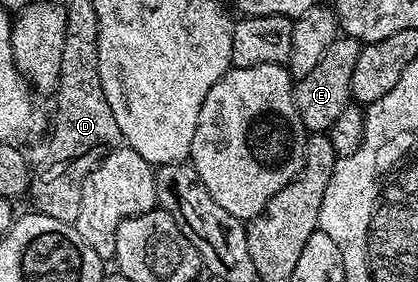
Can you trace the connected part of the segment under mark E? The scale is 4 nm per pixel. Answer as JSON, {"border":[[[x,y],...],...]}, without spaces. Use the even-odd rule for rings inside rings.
{"border":[[[339,35],[324,51],[324,59],[308,71],[308,75],[297,78],[294,81],[294,102],[296,111],[304,126],[310,133],[326,133],[342,117],[342,112],[346,109],[346,104],[351,104],[350,84],[352,83],[352,71],[356,67],[356,59],[360,59],[360,51],[363,42],[355,37]]]}

